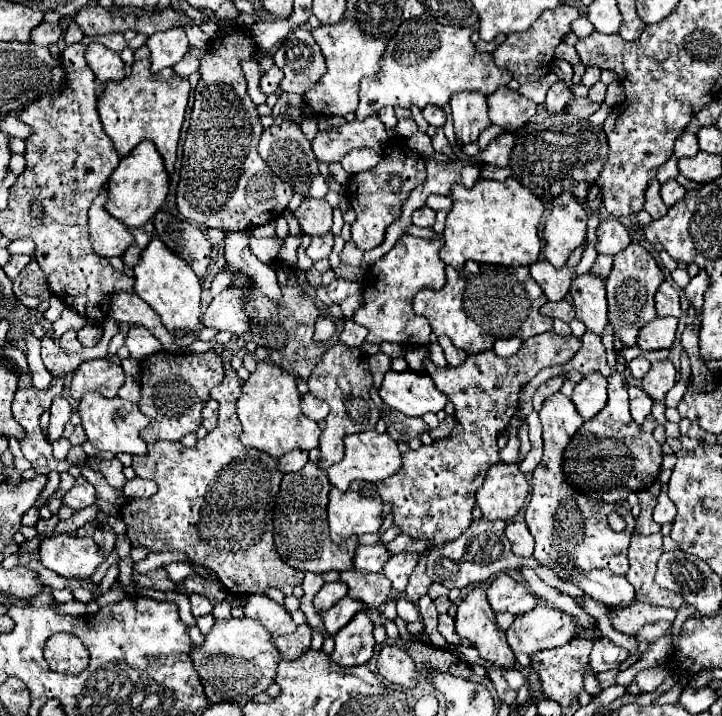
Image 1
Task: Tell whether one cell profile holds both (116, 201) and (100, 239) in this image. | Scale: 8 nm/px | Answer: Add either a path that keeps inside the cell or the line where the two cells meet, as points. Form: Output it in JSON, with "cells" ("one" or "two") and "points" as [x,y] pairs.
{"cells":"two","points":[[106,189],[107,201],[104,201],[104,209],[110,212],[113,218],[120,220],[130,228]]}

